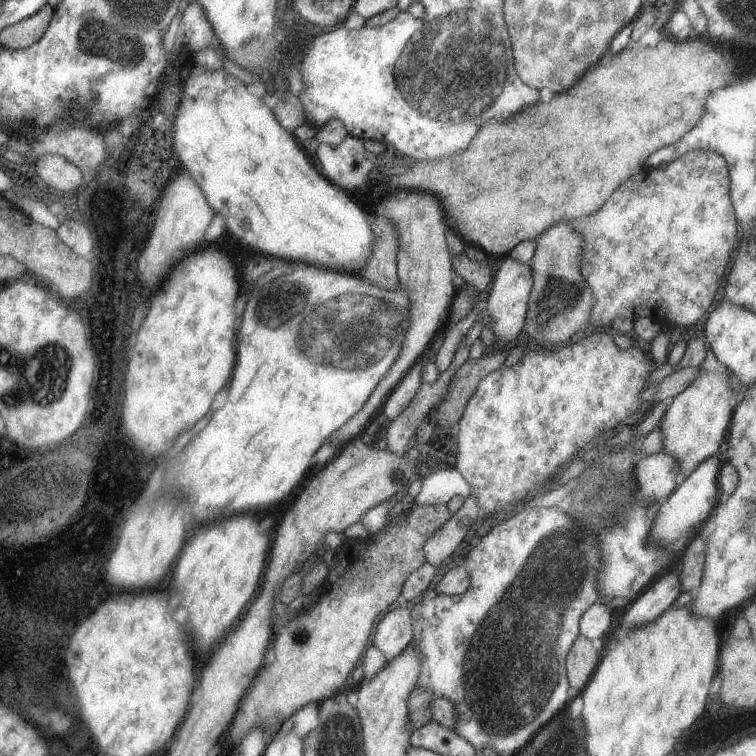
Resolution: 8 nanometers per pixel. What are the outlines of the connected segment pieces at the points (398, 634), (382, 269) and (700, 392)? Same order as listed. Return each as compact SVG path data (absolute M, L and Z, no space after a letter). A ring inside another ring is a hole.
M397 606L387 612L376 627L372 644L384 652L389 659L396 658L402 650L411 644L414 638L414 624L410 606Z
M381 213L374 222L376 233L375 247L372 256L368 257L366 266L360 272L372 284L384 288L398 288L397 256L399 249L398 232L391 221Z
M708 348L705 361L700 366L700 374L694 382L673 398L672 404L661 418L662 453L672 456L679 464L680 474L688 478L706 459L718 456L725 448L731 416L730 398L734 392L728 382L730 371L720 364Z

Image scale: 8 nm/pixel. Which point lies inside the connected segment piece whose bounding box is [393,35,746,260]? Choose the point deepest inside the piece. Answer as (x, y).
(602, 131)

